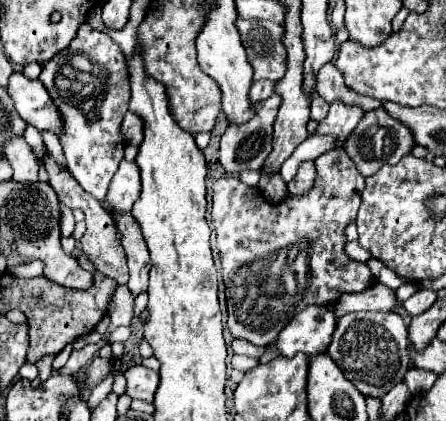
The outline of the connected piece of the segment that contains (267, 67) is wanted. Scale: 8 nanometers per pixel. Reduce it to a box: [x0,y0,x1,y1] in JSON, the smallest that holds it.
[237,18,285,80]

